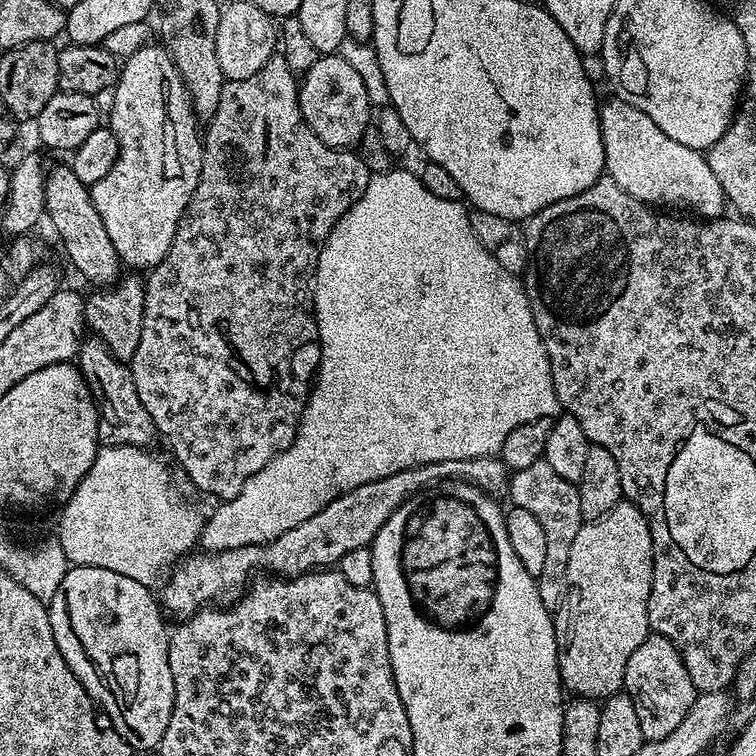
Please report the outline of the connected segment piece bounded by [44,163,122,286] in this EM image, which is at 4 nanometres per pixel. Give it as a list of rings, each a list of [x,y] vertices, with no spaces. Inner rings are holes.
[[[67,163],[52,167],[44,179],[46,186],[46,202],[44,211],[46,220],[52,223],[68,260],[89,280],[92,286],[111,286],[120,279],[122,265],[118,250],[114,250],[114,242],[110,242],[110,234],[106,234],[106,226],[98,210],[94,210],[92,193],[89,185],[78,182],[74,170]]]

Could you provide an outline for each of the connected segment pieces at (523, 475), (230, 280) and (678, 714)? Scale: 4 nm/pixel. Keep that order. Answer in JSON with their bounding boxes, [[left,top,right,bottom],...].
[[507,458,586,610],[130,54,370,502],[623,634,698,740]]

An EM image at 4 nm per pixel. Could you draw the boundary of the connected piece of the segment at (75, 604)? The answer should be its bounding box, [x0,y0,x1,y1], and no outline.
[48,566,174,754]

